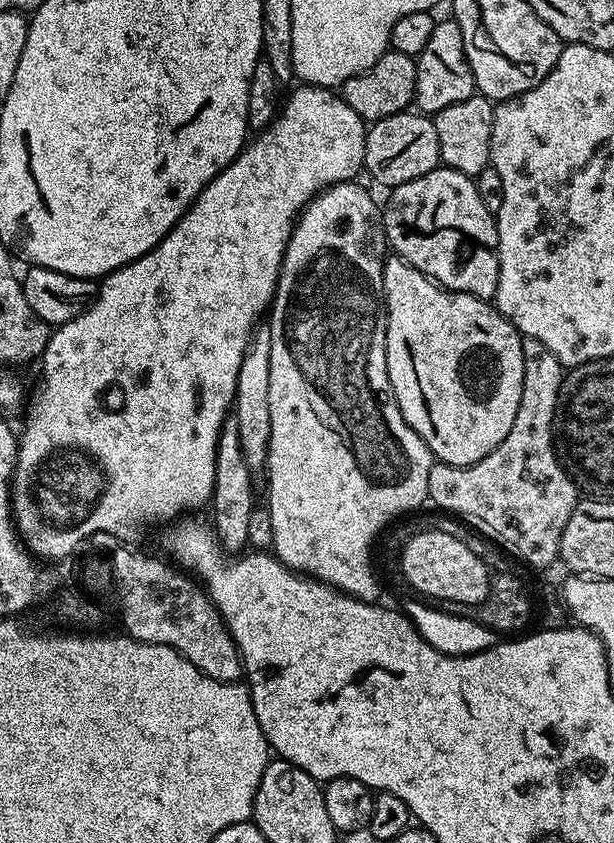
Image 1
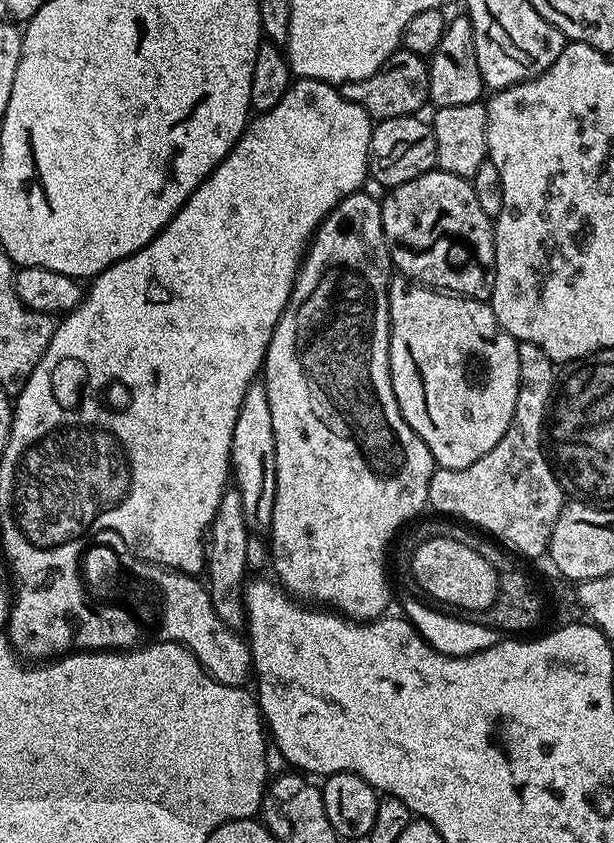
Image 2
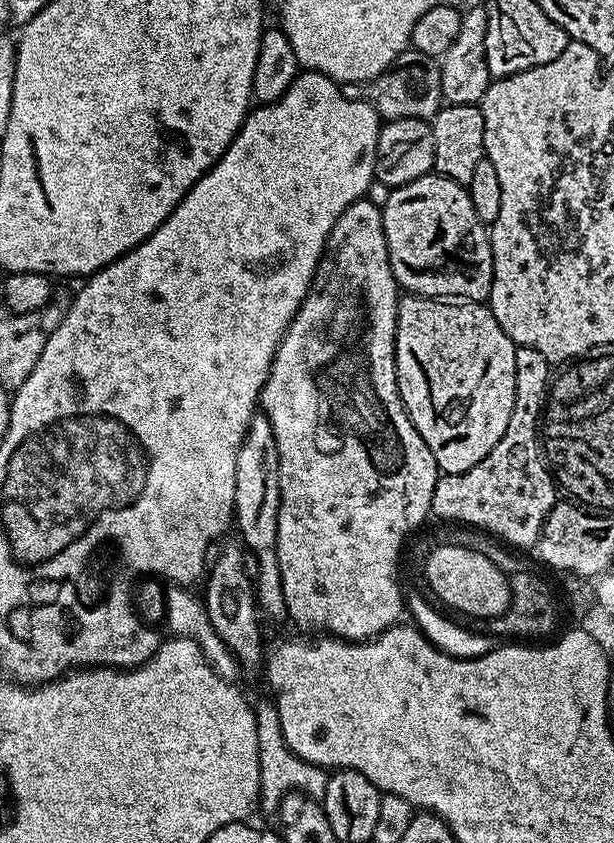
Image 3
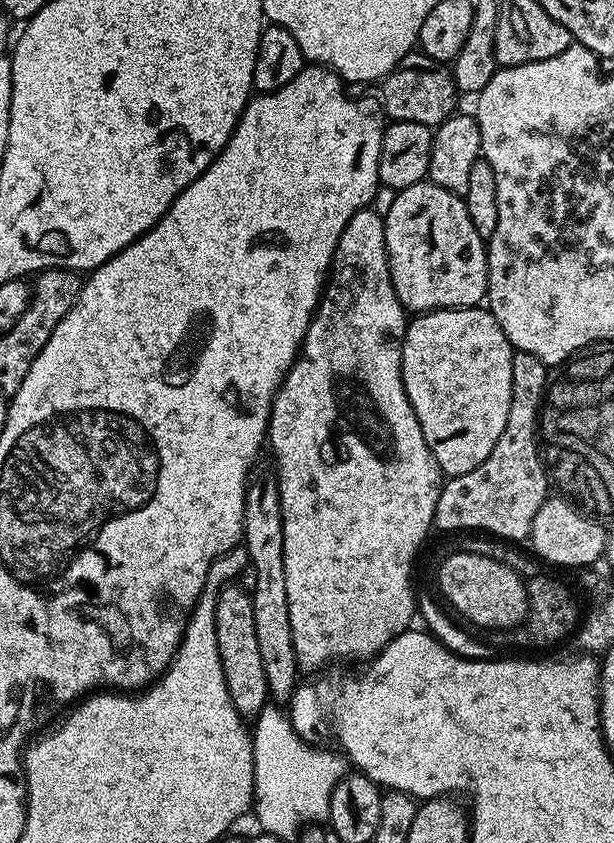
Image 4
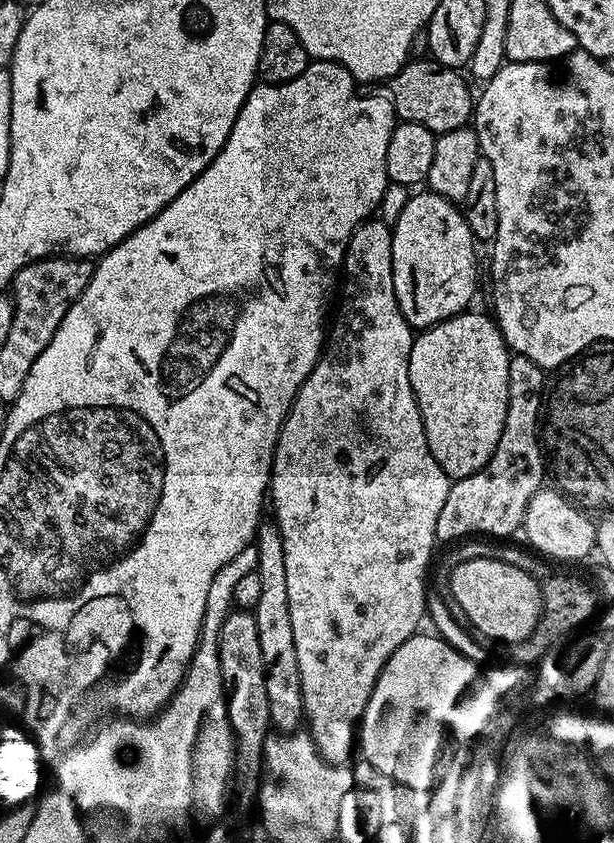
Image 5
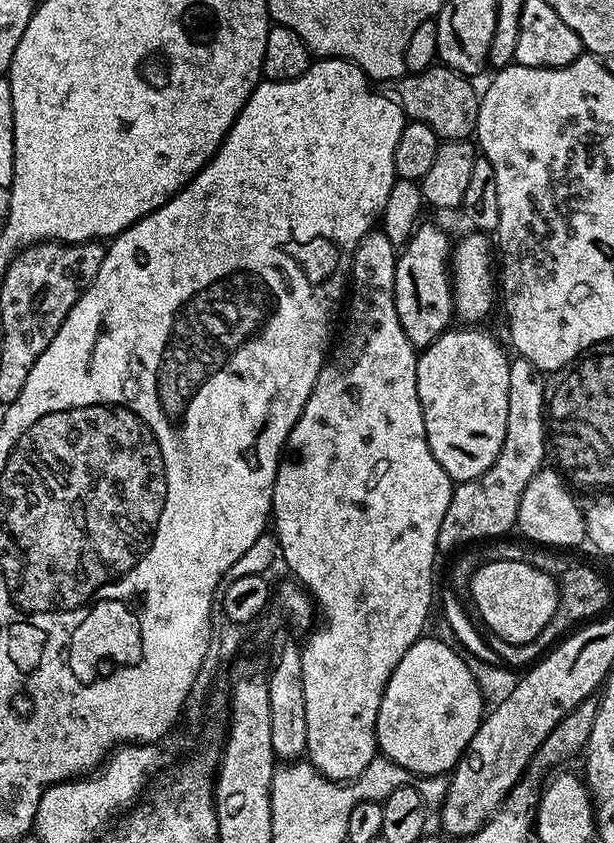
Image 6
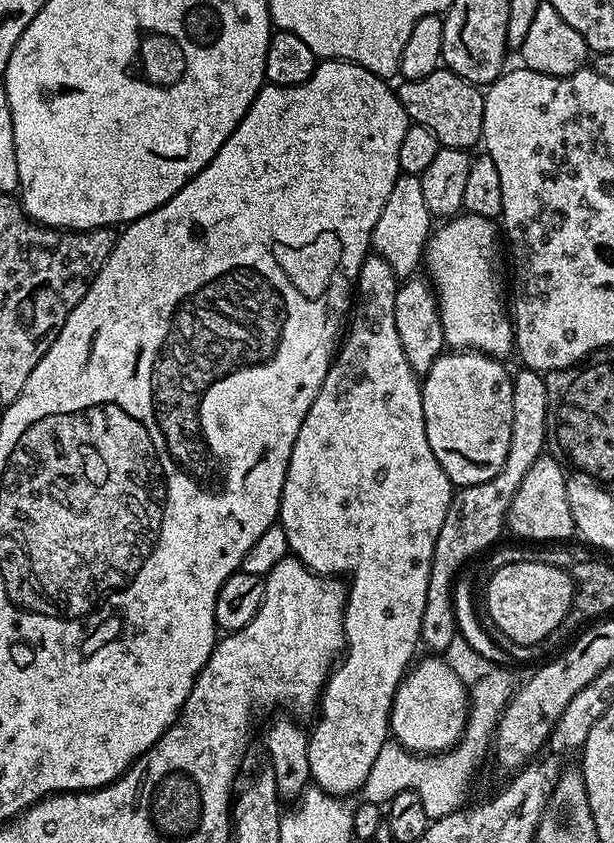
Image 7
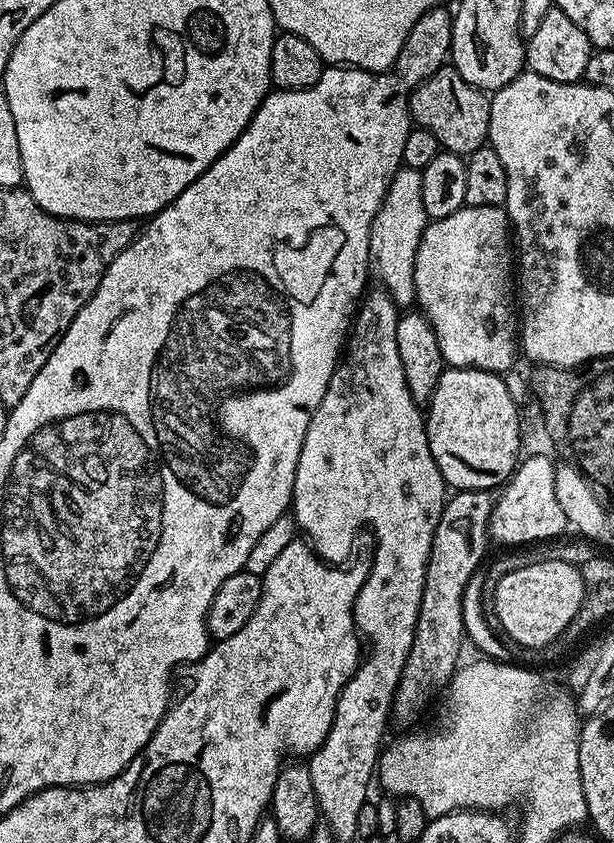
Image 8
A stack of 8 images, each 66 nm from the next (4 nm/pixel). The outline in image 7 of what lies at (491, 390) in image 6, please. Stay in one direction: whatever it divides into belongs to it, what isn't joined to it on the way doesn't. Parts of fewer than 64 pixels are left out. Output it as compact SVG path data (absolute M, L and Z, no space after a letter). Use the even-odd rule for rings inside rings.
M448 350L436 357L434 366L423 377L420 393L426 438L453 485L490 482L506 462L514 390L510 372L500 364L497 357L484 352Z

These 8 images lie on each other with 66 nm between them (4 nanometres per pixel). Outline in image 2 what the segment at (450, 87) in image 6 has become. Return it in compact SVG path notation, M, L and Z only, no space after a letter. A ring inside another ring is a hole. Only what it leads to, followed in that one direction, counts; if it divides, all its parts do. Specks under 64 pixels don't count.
M398 50L385 64L382 65L374 74L370 74L370 78L365 80L351 80L348 84L339 85L340 93L350 102L354 102L358 106L362 106L362 110L366 110L366 114L371 116L373 121L389 120L390 118L398 118L399 116L415 116L421 110L423 104L429 103L428 98L428 60L425 57L414 54L413 52L405 52Z

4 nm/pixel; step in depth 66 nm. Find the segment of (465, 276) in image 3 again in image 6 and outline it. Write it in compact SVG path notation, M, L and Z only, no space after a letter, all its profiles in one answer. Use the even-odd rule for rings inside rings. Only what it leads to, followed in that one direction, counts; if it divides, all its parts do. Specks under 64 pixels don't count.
M417 223L408 243L399 249L394 274L394 306L398 310L398 322L402 322L406 338L417 350L433 344L454 320L450 271L450 253L454 244L451 239L442 244L442 238L450 238L443 227L424 223Z

